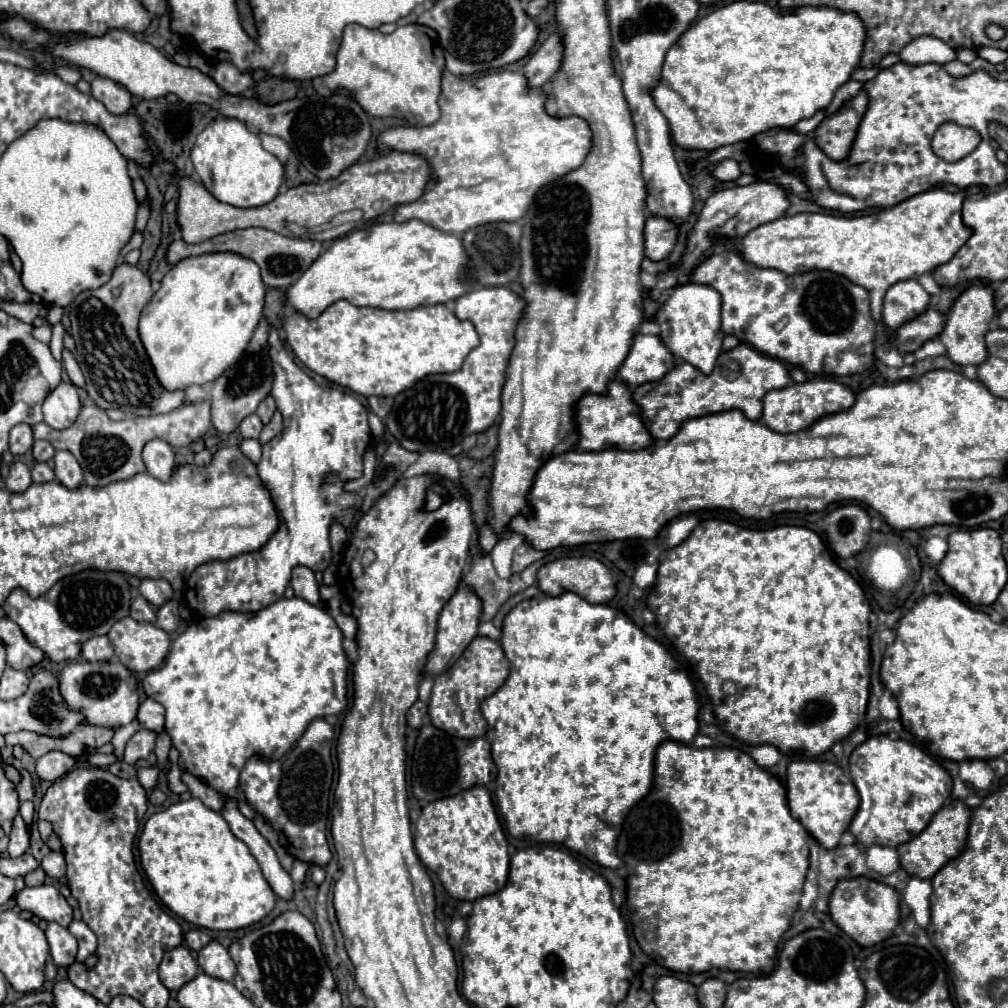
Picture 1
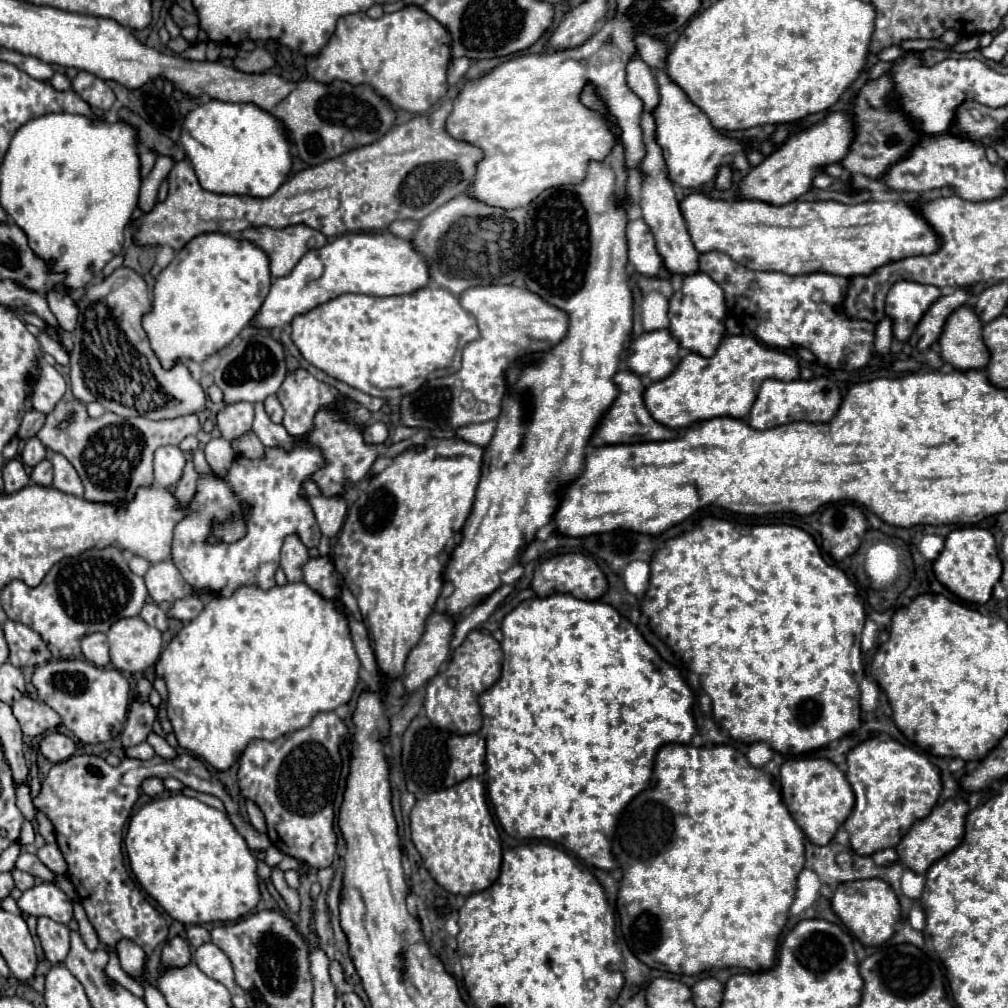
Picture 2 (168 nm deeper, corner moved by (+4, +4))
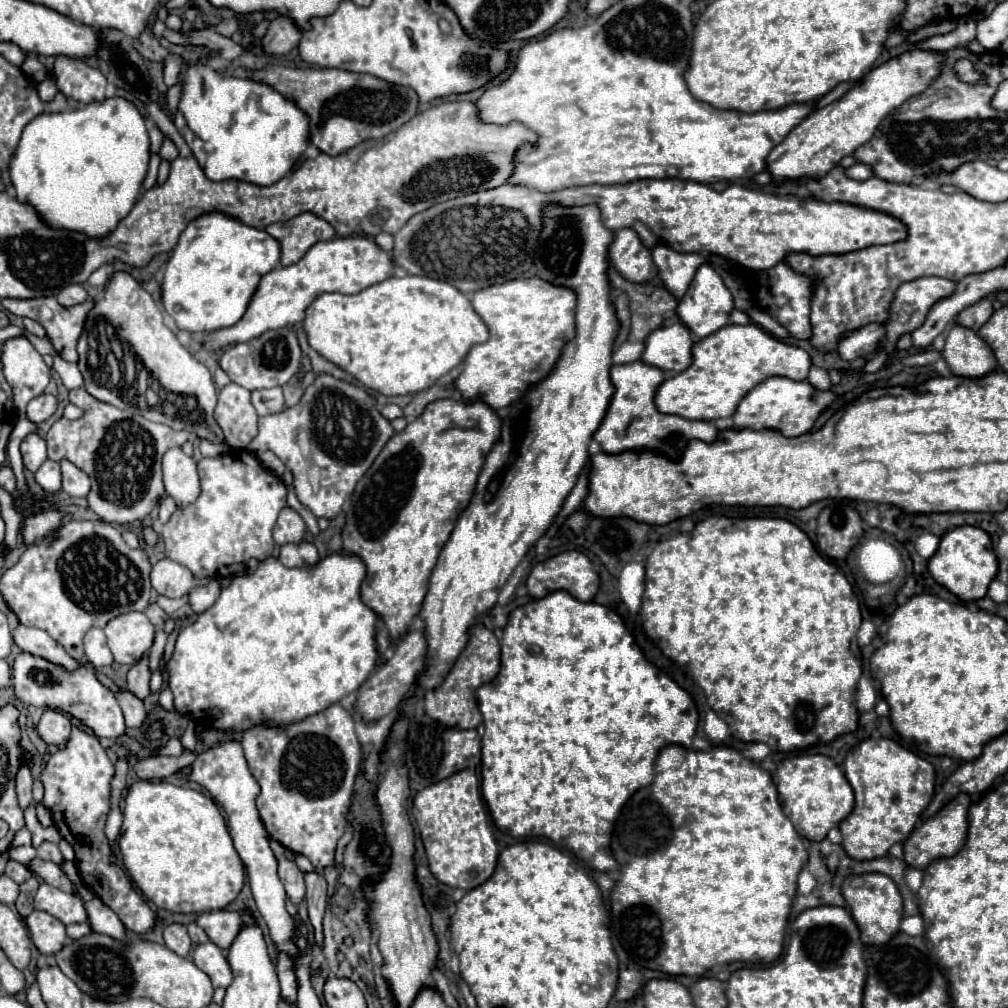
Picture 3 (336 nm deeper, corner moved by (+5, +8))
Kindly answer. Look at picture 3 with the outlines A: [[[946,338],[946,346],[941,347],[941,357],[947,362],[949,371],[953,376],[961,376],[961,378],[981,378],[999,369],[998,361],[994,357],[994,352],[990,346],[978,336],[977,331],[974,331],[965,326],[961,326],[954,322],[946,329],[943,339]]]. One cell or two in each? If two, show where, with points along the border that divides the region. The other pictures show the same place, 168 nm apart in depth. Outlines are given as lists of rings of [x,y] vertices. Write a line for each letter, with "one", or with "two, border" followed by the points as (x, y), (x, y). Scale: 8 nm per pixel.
A: one

